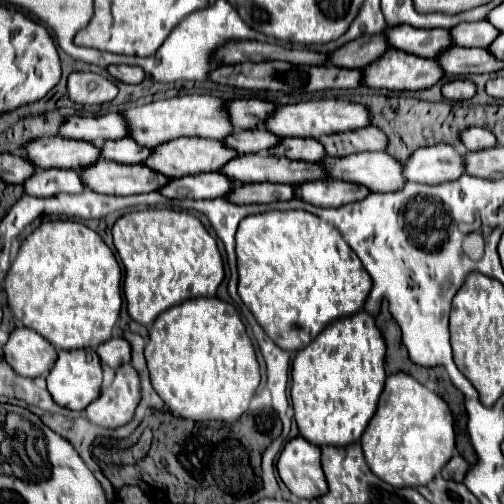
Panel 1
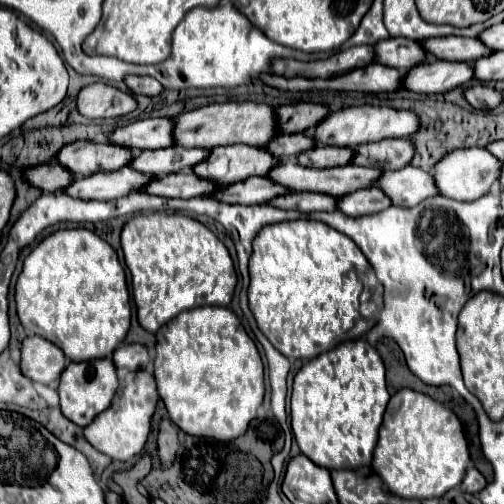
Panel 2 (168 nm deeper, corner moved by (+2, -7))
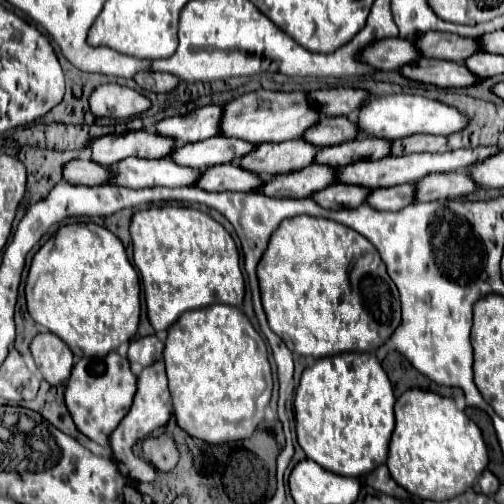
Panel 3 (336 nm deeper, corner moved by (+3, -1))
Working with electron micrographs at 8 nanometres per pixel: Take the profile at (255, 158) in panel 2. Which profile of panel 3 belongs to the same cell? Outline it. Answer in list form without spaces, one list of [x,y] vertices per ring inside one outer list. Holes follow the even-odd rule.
[[[284,141],[284,143],[260,143],[260,149],[252,157],[240,161],[246,169],[256,169],[256,173],[268,173],[268,177],[280,173],[300,171],[314,163],[318,147],[304,141]]]

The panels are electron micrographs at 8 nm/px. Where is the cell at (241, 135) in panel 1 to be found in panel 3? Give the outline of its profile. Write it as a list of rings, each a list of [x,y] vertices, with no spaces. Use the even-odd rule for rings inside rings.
[[[324,117],[320,123],[316,123],[312,129],[308,129],[304,139],[318,147],[330,147],[330,145],[344,143],[348,139],[354,139],[354,137],[358,137],[358,133],[360,133],[360,129],[358,129],[356,121],[352,121],[348,117]]]

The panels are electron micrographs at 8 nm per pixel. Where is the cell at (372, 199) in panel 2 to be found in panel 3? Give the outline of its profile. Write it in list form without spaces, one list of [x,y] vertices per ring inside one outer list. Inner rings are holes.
[[[396,185],[392,189],[376,189],[368,195],[368,205],[382,211],[400,211],[414,203],[416,185]]]

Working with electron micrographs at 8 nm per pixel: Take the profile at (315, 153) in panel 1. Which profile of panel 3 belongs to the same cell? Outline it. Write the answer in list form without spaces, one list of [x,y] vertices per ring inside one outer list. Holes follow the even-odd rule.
[[[358,137],[340,145],[322,147],[316,155],[316,163],[344,167],[362,159],[384,159],[392,151],[392,141],[384,141],[378,137]]]

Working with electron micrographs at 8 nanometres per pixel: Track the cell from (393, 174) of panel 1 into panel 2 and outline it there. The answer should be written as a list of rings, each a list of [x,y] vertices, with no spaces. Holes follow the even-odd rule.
[[[409,165],[397,171],[383,171],[375,185],[391,199],[393,205],[415,207],[427,197],[439,195],[429,173]]]

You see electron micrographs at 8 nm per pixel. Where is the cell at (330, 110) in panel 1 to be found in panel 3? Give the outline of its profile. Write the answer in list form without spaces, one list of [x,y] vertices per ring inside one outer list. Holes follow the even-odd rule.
[[[388,95],[388,97],[374,97],[370,99],[358,113],[360,131],[366,135],[374,135],[380,139],[402,139],[416,133],[430,133],[430,135],[456,135],[466,129],[470,117],[460,113],[456,107],[450,107],[442,101],[434,101],[420,95]]]

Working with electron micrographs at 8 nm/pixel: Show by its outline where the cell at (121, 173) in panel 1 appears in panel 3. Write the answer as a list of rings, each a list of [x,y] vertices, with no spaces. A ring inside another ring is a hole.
[[[228,163],[210,167],[204,171],[204,181],[200,181],[198,187],[208,191],[256,191],[264,185],[264,179],[248,169],[242,169],[240,165]]]

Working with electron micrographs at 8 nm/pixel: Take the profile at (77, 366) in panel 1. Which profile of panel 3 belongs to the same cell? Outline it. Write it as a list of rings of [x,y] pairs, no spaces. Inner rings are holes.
[[[114,351],[100,359],[80,359],[74,365],[72,377],[66,387],[66,405],[80,433],[84,433],[88,439],[108,449],[110,433],[128,413],[134,393],[136,393],[136,375],[130,371],[128,359]]]

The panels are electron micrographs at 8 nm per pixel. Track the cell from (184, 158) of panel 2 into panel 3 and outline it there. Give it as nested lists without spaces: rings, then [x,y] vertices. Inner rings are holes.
[[[220,135],[208,141],[200,141],[200,143],[188,143],[176,149],[172,157],[176,157],[180,165],[192,165],[194,169],[208,169],[214,165],[234,163],[234,161],[238,163],[244,155],[252,153],[254,149],[256,149],[254,143]]]

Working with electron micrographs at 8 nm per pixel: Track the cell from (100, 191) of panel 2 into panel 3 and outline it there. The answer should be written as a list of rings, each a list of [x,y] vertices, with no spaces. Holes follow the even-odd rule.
[[[128,157],[116,163],[112,169],[120,169],[116,185],[130,185],[132,189],[140,187],[192,187],[200,179],[200,171],[192,167],[176,165],[170,157],[164,159],[136,159]]]

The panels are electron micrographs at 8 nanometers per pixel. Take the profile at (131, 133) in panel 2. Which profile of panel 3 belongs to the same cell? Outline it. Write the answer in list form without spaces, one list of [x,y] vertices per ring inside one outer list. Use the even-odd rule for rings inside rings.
[[[206,105],[200,107],[188,115],[182,117],[170,117],[156,125],[158,133],[164,133],[166,137],[176,137],[180,145],[204,141],[210,137],[218,137],[220,123],[222,123],[224,107],[222,105]]]

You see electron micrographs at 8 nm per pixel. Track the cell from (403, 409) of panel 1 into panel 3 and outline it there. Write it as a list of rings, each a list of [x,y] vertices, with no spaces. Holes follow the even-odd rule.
[[[408,389],[400,395],[396,401],[396,429],[392,433],[390,441],[390,455],[388,455],[388,469],[392,479],[404,487],[410,495],[418,499],[430,499],[430,501],[448,501],[458,495],[462,495],[466,489],[470,489],[476,479],[482,475],[482,471],[488,465],[488,449],[482,437],[482,431],[474,421],[466,417],[464,411],[460,411],[450,397],[440,397],[432,391],[422,389]]]

